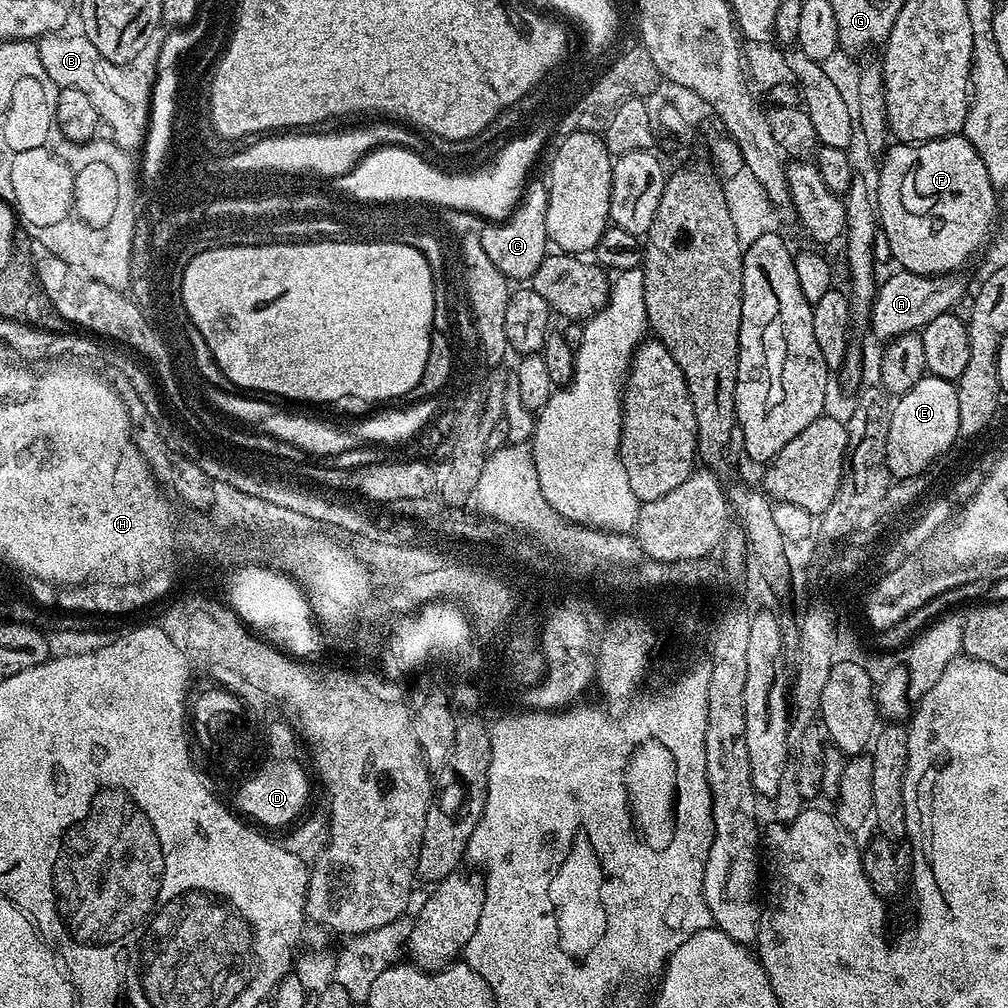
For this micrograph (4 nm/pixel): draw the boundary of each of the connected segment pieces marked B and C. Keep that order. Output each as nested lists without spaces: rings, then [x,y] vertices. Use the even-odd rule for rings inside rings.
[[[68,34],[44,35],[39,38],[38,47],[42,66],[46,66],[46,74],[50,74],[50,78],[59,89],[73,88],[87,92],[90,102],[94,102],[94,110],[98,110],[101,121],[109,123],[111,129],[114,130],[112,143],[117,144],[126,153],[135,153],[135,148],[137,151],[144,144],[145,137],[148,134],[153,86],[149,73],[147,76],[142,69],[136,68],[137,66],[115,64],[106,58],[102,58],[102,54],[98,54],[98,50],[94,50],[94,46],[83,34],[66,35]]]
[[[533,179],[524,189],[523,197],[515,212],[508,219],[489,223],[480,231],[480,245],[490,257],[490,262],[498,266],[503,276],[512,282],[531,281],[534,270],[542,266],[550,252],[550,241],[546,228],[546,206],[548,205],[548,185],[543,179]]]

